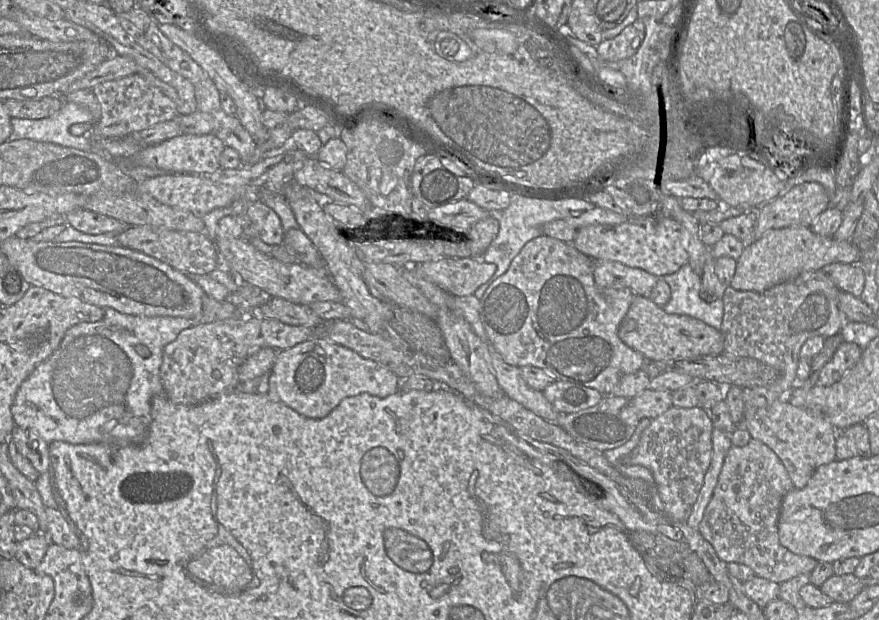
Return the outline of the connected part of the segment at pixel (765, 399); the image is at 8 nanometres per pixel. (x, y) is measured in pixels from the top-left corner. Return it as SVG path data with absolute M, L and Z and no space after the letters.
M821 270L804 272L790 281L778 284L763 292L737 291L736 289L730 286L726 287L725 293L723 295L724 314L723 314L723 321L722 321L722 327L721 327L721 333L723 334L723 337L724 337L724 353L723 354L727 356L733 356L733 357L754 358L767 365L772 366L773 368L777 369L780 373L778 380L769 386L744 389L745 418L753 417L758 409L769 406L778 399L786 398L787 394L798 384L797 368L798 368L798 363L800 360L800 350L807 339L814 337L814 336L822 336L826 338L826 337L833 336L839 333L841 326L843 325L843 322L844 322L844 317L838 308L839 292L840 292L839 288Z

